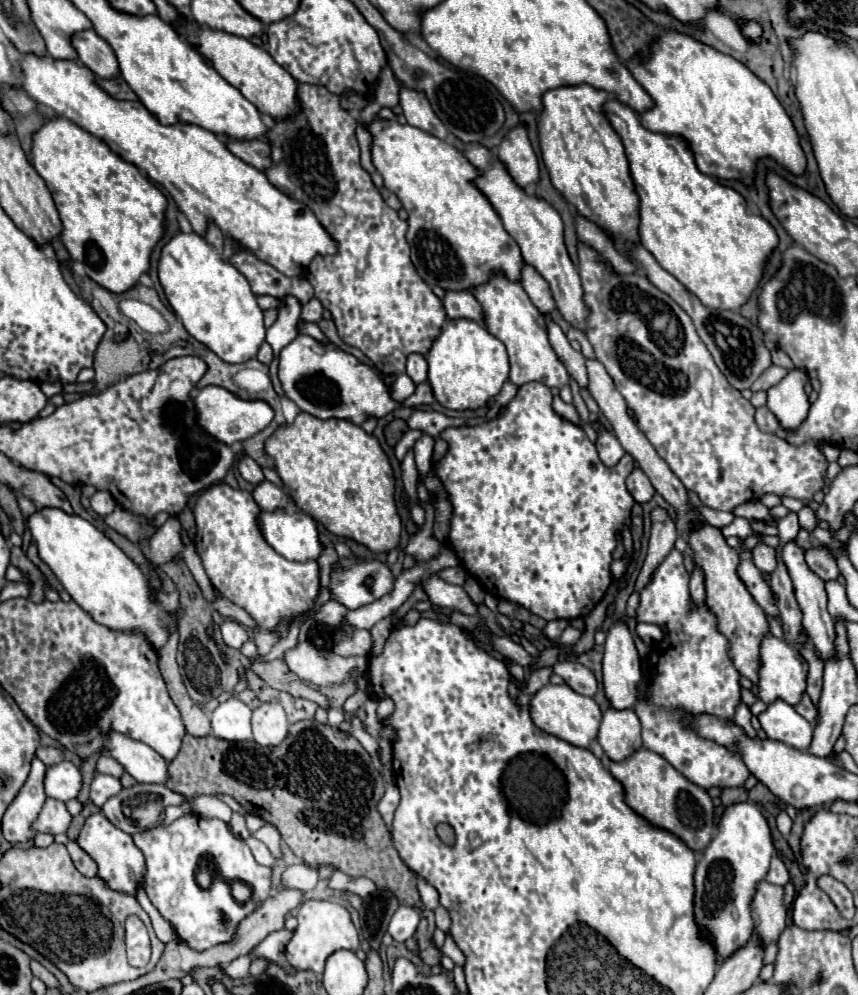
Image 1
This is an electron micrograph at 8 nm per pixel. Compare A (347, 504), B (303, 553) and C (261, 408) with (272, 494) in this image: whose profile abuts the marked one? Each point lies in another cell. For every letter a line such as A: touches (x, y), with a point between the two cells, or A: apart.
A: touches (288, 495)
B: touches (276, 509)
C: apart

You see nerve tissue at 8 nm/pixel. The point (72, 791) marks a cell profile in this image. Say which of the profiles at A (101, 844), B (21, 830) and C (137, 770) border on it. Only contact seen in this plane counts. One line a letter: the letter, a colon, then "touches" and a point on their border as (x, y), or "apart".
A: apart
B: touches (43, 782)
C: apart

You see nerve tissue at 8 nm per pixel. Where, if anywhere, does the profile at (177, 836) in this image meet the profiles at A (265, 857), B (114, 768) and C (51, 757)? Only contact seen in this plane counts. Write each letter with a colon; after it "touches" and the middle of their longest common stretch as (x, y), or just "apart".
A: touches (253, 855)
B: apart
C: apart

